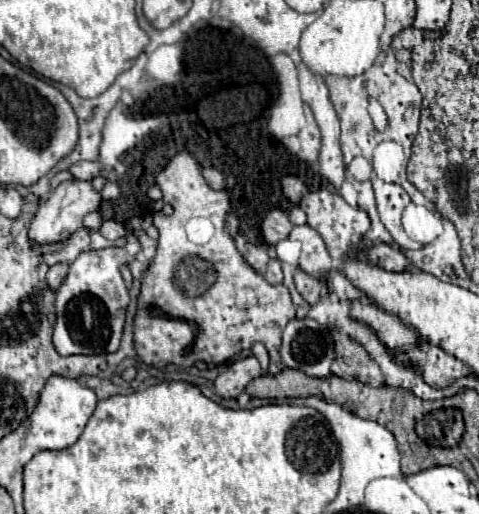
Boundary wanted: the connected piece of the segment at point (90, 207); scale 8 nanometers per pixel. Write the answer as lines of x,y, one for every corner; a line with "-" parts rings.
68,180
68,182
62,182
46,202
40,202
38,206
38,212
30,224
30,230
28,230
28,236
32,242
44,246
44,244
54,244
54,242
60,242
60,240
66,240
70,234
74,234
80,226
82,226
82,220
88,212
94,212
100,208
100,192
96,192
92,188
90,182
84,182
84,180

